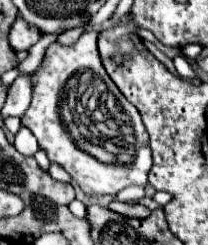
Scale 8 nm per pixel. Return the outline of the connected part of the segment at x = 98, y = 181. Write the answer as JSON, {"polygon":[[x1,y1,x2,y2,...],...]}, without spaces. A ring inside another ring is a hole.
{"polygon":[[89,31,89,33,83,33,71,47,63,47,57,41,47,47,41,65,37,67,37,71,33,71,29,75,33,97,31,97,29,109,21,117,21,125,27,127,37,137,39,149,43,149,47,153,49,161,61,165,73,177,73,181,81,187,81,191,89,197,117,195,121,189,125,189,129,185,145,187,147,175,149,175,151,165,153,165,151,149,149,149,149,135,147,135,147,129,141,121,141,115,129,101,125,101,123,95,117,95,119,93,117,87,107,77,107,73,101,65,99,53,97,53,97,35,99,35,97,31],[85,73,89,75,89,79,81,81,79,77,83,77],[93,81,101,81,101,91,109,91,113,95,113,99,119,103,119,107,125,111,125,115,131,117,131,123,133,123,133,129,135,129,135,139,137,139,137,145,135,145,137,155,135,155,135,161,129,163,129,165,121,165,121,163,119,165,107,165,107,163,97,161,89,153,77,149,77,145,71,141,69,133,63,127,61,101,69,99,69,97,83,97,83,91,85,91,85,99,87,99,87,95,93,93]]}

